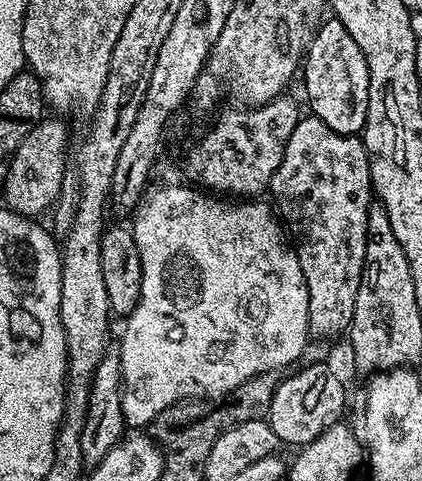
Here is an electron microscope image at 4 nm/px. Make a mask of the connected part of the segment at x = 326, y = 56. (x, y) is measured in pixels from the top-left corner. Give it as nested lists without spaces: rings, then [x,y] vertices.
[[[329,16],[317,28],[317,33],[309,41],[309,48],[303,59],[305,74],[305,94],[309,97],[312,117],[323,120],[327,128],[340,134],[360,135],[367,120],[367,100],[369,99],[369,73],[367,60],[359,52],[359,44],[351,40],[347,28],[338,18]]]

